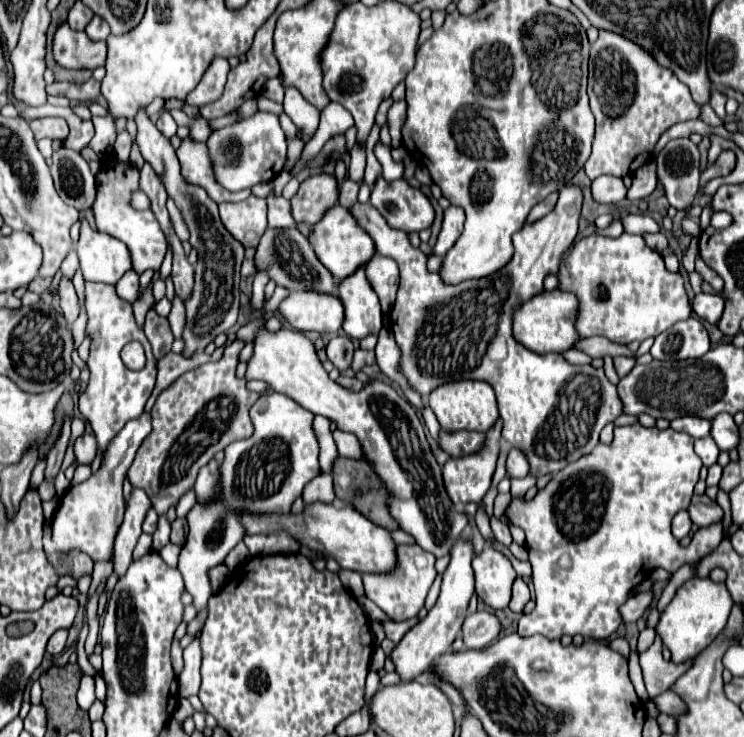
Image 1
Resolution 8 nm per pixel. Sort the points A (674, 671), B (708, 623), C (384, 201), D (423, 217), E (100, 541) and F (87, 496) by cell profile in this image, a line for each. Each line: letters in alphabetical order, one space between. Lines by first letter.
A
B
C D
E F

